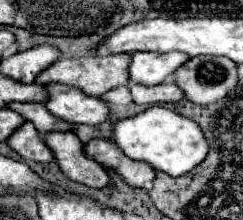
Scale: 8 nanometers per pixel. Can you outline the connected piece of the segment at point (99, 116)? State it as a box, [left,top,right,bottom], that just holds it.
[47,84,111,124]

